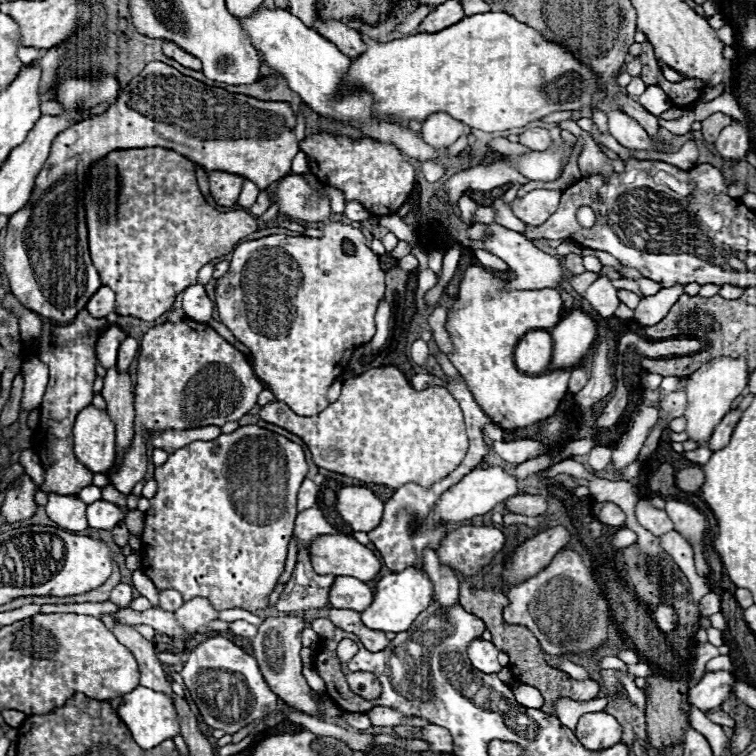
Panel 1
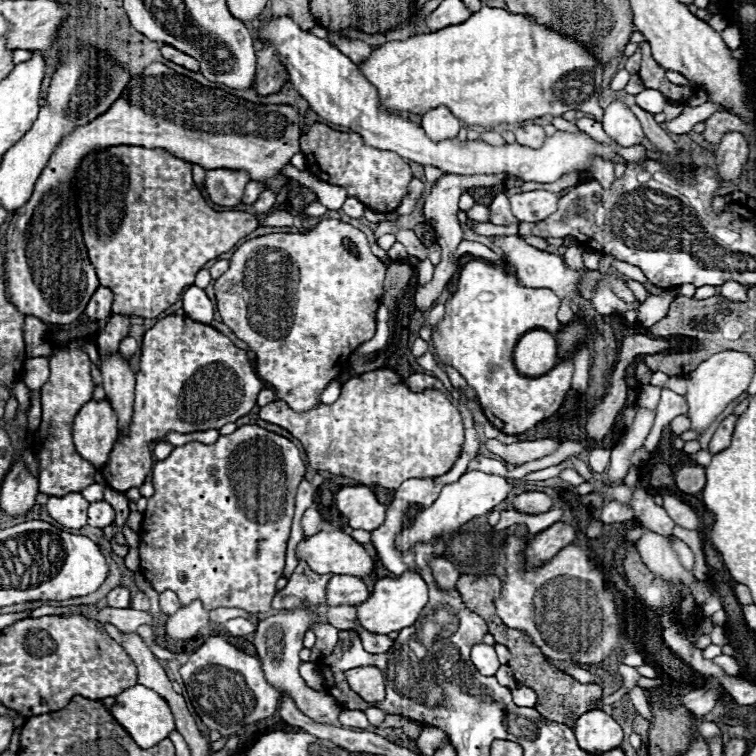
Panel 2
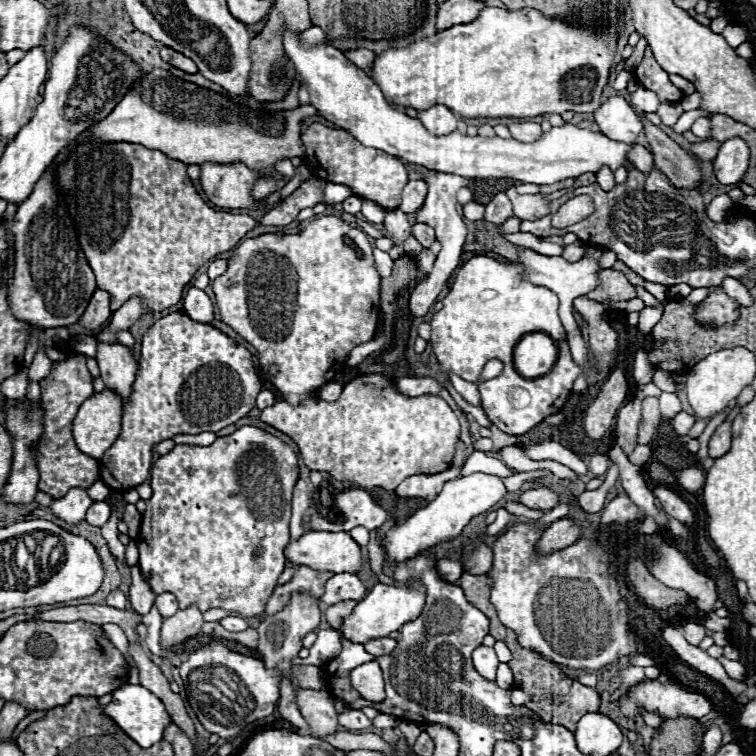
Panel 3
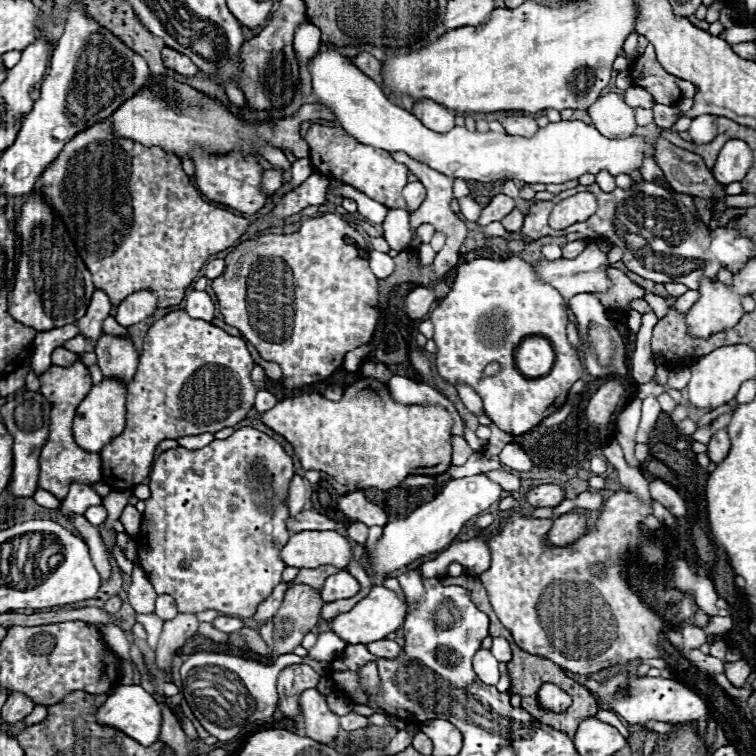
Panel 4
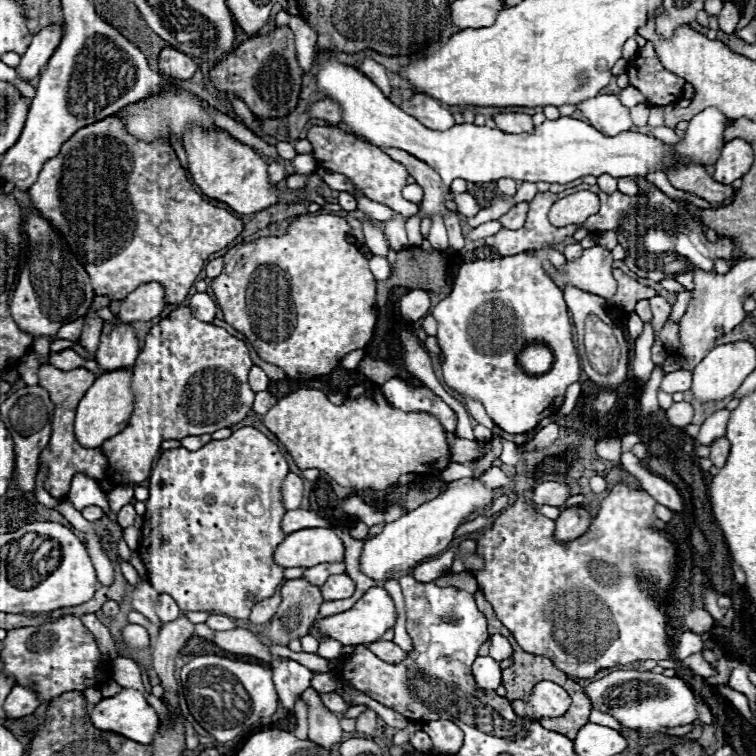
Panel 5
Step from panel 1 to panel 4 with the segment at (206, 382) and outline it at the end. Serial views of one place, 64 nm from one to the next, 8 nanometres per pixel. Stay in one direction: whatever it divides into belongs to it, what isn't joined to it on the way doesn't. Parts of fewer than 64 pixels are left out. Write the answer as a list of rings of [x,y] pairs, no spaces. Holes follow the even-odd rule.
[[[176,310],[176,312],[170,312],[166,314],[164,318],[156,320],[152,324],[152,328],[148,330],[148,334],[144,336],[144,348],[142,348],[142,354],[140,354],[140,364],[138,364],[138,372],[136,376],[132,378],[132,382],[126,386],[128,388],[128,400],[126,400],[126,428],[120,436],[116,436],[108,446],[102,448],[100,452],[100,458],[102,458],[102,482],[108,484],[112,490],[132,490],[134,486],[142,484],[146,478],[148,478],[155,456],[152,456],[158,448],[158,444],[166,438],[180,438],[180,436],[192,436],[192,434],[202,434],[202,432],[218,432],[222,428],[228,428],[228,426],[234,426],[238,424],[242,418],[246,418],[246,414],[250,412],[250,408],[254,406],[254,396],[256,396],[256,386],[250,378],[250,372],[254,368],[254,360],[246,348],[246,342],[242,338],[236,338],[236,336],[230,336],[226,334],[224,330],[212,326],[210,322],[204,322],[204,320],[194,320],[190,318],[184,310]]]

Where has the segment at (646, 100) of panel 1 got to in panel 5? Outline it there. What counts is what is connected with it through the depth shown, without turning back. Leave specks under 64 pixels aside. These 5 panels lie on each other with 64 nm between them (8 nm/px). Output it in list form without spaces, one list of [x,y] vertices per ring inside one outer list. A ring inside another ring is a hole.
[[[632,86],[624,88],[618,96],[620,96],[622,104],[624,104],[624,106],[628,106],[628,108],[632,108],[632,106],[636,106],[636,104],[648,104],[648,102],[644,100],[644,94],[642,94],[640,90],[632,88]]]

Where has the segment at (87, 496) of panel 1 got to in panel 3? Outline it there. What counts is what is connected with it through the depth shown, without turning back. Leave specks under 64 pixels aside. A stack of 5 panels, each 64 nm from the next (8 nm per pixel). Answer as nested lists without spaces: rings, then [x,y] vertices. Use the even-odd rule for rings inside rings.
[[[98,480],[96,484],[92,484],[90,488],[88,488],[88,496],[94,500],[94,502],[100,502],[100,500],[106,500],[106,496],[110,494],[110,488],[102,482],[102,480]]]

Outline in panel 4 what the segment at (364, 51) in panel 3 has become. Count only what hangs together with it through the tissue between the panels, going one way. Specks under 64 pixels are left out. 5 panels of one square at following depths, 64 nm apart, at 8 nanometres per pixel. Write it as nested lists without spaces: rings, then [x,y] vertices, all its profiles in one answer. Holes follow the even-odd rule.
[[[362,52],[362,54],[358,54],[358,56],[354,56],[352,58],[352,64],[354,66],[358,66],[366,76],[370,76],[376,84],[380,84],[382,86],[382,76],[380,76],[380,60],[376,60],[372,54],[368,54],[368,52]]]

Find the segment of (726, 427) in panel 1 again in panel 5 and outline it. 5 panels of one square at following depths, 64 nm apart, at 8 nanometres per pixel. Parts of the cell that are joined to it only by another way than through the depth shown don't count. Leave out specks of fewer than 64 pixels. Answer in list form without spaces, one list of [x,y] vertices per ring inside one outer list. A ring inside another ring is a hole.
[[[722,436],[722,438],[716,438],[712,444],[710,444],[710,460],[714,462],[714,466],[724,466],[726,464],[726,458],[730,454],[730,442]]]

